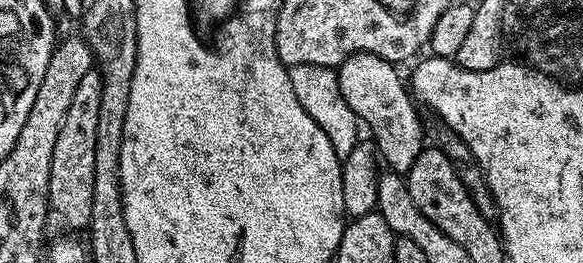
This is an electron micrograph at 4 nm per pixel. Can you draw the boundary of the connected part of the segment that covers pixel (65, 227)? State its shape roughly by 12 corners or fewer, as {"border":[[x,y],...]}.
{"border":[[81,77],[53,149],[47,230],[91,222],[103,77]]}

